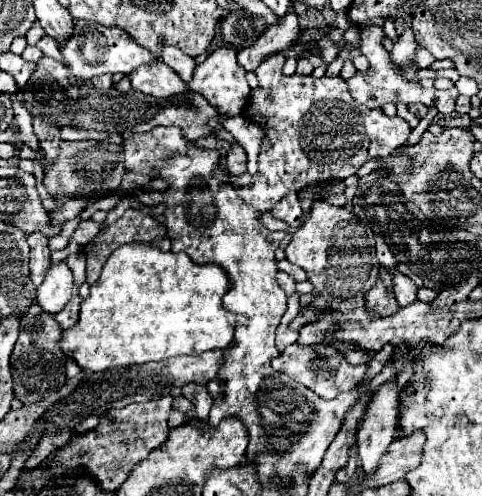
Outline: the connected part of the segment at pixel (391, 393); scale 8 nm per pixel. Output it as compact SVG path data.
M394 377L384 383L376 393L374 399L366 411L366 417L358 429L358 451L360 451L360 463L362 463L362 471L366 477L372 477L380 465L382 455L386 453L388 445L396 439L398 431L396 431L396 413L398 413L398 389L394 387Z

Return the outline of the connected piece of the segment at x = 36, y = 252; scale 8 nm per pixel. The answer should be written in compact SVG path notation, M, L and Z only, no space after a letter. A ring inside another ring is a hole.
M28 233L26 237L28 245L30 245L30 277L32 283L36 285L34 291L38 289L38 285L44 281L46 269L50 265L50 249L48 249L48 237L44 233Z

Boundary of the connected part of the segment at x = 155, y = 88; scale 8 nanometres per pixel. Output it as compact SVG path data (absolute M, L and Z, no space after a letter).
M156 61L154 65L140 65L128 77L132 89L160 99L162 97L168 99L176 93L182 93L182 89L186 89L186 83L180 81L180 77L168 65L164 65L164 61Z

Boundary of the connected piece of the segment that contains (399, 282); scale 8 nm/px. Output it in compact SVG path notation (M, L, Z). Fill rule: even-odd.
M394 269L392 279L394 279L394 295L396 295L396 301L398 301L398 307L410 305L416 299L418 285L410 277L402 275L398 269Z

